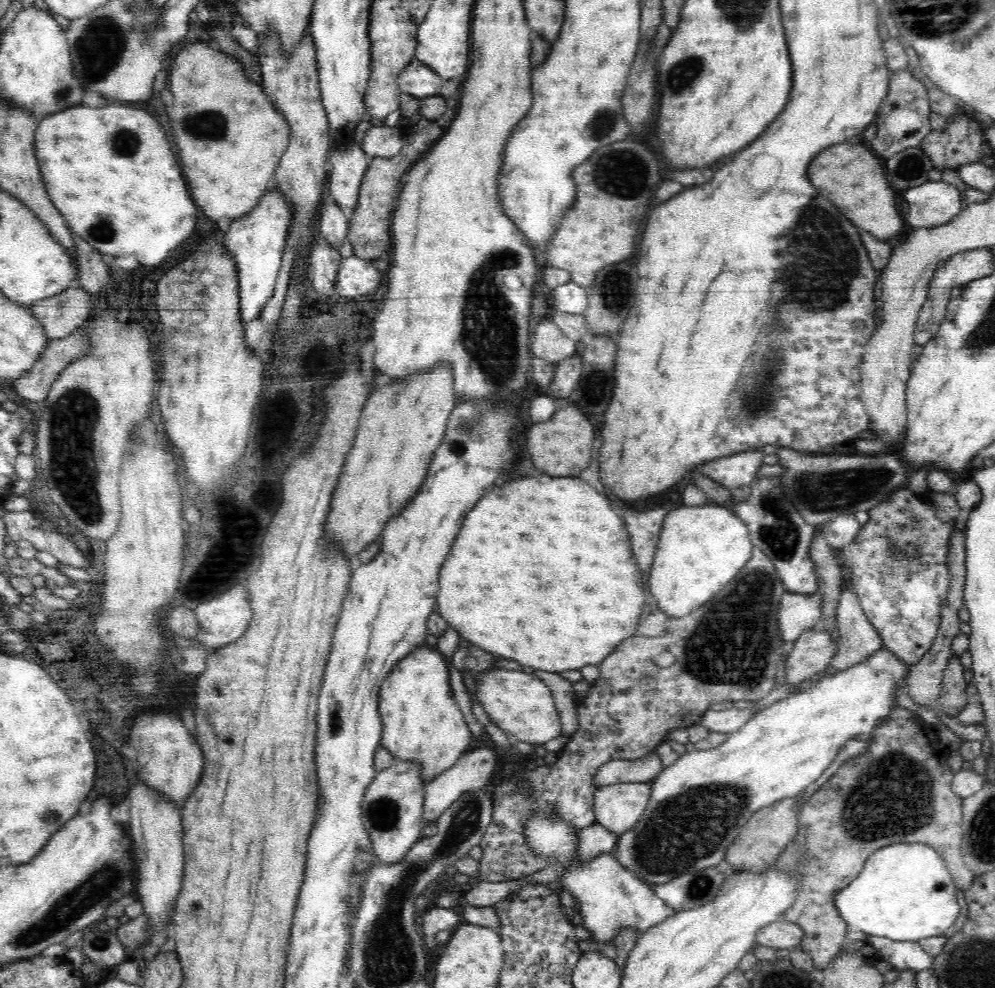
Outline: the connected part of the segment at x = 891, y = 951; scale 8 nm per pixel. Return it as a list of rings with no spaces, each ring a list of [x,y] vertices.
[[[870,935],[867,942],[876,950],[877,959],[890,962],[896,970],[907,968],[918,972],[932,966],[933,956],[924,951],[916,941],[896,941]]]

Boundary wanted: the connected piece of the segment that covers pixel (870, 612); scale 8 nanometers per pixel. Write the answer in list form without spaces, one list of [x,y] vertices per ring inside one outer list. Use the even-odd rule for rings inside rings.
[[[908,486],[900,487],[892,495],[867,510],[869,520],[862,526],[858,536],[843,548],[843,571],[851,582],[869,621],[884,641],[884,647],[910,666],[916,664],[933,645],[940,628],[942,602],[948,596],[950,573],[948,573],[948,544],[957,532],[953,522],[942,522],[936,515],[938,500],[933,493],[917,494]]]

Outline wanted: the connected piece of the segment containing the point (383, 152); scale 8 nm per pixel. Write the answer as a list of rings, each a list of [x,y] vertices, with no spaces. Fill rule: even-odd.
[[[374,122],[365,132],[361,143],[363,151],[370,159],[376,158],[376,156],[392,158],[394,154],[401,151],[402,145],[401,130],[379,122]]]

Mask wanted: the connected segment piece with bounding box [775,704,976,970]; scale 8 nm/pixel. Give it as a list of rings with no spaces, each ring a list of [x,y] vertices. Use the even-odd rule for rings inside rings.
[[[896,704],[896,708],[890,712],[890,716],[888,716],[887,720],[884,720],[879,726],[874,728],[874,732],[872,732],[872,735],[868,741],[869,749],[865,753],[862,753],[859,757],[850,759],[847,763],[845,763],[840,769],[837,770],[837,773],[825,782],[800,808],[797,818],[799,826],[797,835],[785,846],[785,849],[780,853],[780,856],[777,858],[775,864],[779,870],[788,873],[789,876],[799,880],[799,884],[801,884],[796,903],[793,905],[792,909],[789,909],[784,914],[784,917],[782,918],[792,924],[797,924],[804,932],[805,938],[801,943],[800,949],[810,955],[814,969],[824,970],[824,968],[826,968],[826,966],[828,966],[828,964],[830,964],[830,962],[832,962],[832,960],[836,957],[836,954],[846,948],[848,943],[848,924],[842,917],[840,917],[840,913],[836,911],[836,896],[838,896],[838,893],[844,890],[844,888],[848,887],[848,884],[851,884],[852,880],[855,880],[858,877],[858,874],[860,874],[862,868],[864,867],[866,859],[874,851],[880,850],[880,848],[884,848],[889,844],[904,842],[906,844],[927,844],[928,846],[934,848],[936,852],[939,852],[939,855],[944,859],[948,871],[953,877],[955,887],[958,890],[962,892],[964,892],[964,890],[968,890],[968,886],[970,886],[976,878],[976,875],[966,867],[961,851],[963,799],[955,794],[955,792],[951,789],[951,782],[954,774],[947,765],[946,761],[944,761],[944,754],[946,754],[946,752],[944,752],[944,748],[936,748],[936,746],[932,744],[932,740],[930,740],[930,738],[934,738],[934,736],[936,736],[936,733],[932,734],[930,726],[930,724],[927,724],[926,728],[922,728],[922,719],[920,719],[916,713],[912,713],[912,711],[908,711],[908,709]]]

